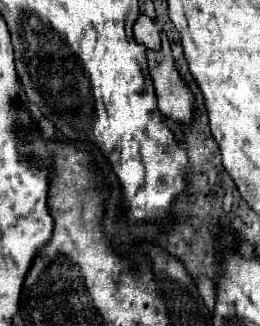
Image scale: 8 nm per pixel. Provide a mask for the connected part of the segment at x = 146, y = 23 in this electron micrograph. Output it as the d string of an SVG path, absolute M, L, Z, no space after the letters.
M140 16L138 22L134 24L134 36L138 42L142 42L146 48L150 50L160 50L160 34L158 28L154 26L154 22L148 16Z

